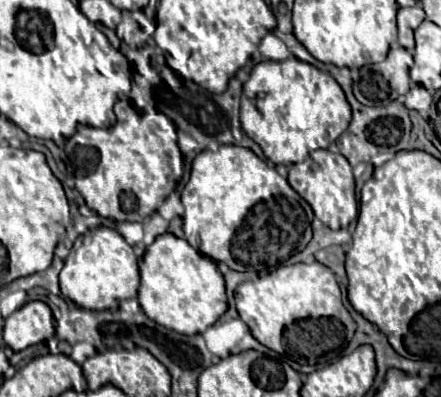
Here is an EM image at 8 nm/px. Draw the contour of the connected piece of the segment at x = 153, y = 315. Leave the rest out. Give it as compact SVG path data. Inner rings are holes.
M173 233L155 237L139 261L139 271L139 305L149 319L167 329L177 333L203 333L227 311L225 281L217 263L195 251L185 239L179 239Z

